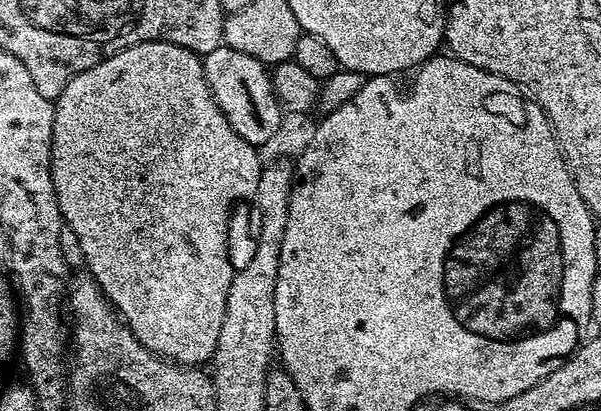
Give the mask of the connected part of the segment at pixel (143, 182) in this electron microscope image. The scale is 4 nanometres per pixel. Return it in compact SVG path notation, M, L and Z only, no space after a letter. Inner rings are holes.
M141 42L116 52L100 64L88 68L88 72L80 72L80 76L72 79L54 102L50 167L62 221L78 241L78 250L86 261L85 269L97 282L126 327L136 336L136 340L140 340L144 348L153 350L155 354L177 365L198 368L209 363L216 352L216 340L220 340L220 324L224 324L224 308L228 304L228 288L236 269L235 263L230 263L230 209L241 198L253 199L264 165L263 159L258 159L258 154L256 147L248 144L248 140L239 136L232 129L232 124L224 120L224 112L220 112L208 88L208 80L204 80L202 58L176 44Z

